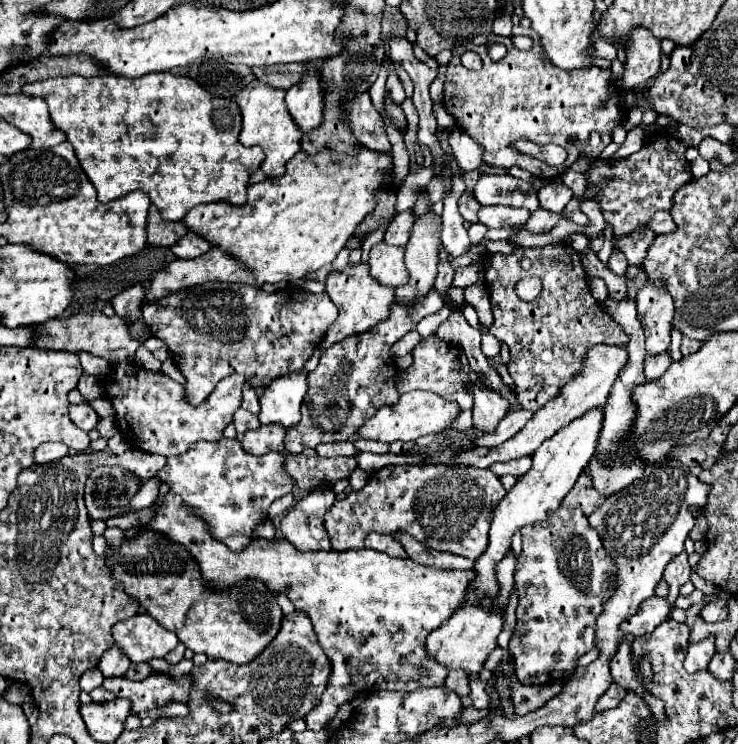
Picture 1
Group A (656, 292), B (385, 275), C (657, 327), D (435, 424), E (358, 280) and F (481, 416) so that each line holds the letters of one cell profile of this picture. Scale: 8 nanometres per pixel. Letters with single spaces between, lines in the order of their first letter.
A C
B
D
E
F

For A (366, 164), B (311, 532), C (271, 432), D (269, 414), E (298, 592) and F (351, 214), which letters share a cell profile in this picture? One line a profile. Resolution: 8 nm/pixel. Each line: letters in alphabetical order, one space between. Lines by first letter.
A F
B
C
D
E

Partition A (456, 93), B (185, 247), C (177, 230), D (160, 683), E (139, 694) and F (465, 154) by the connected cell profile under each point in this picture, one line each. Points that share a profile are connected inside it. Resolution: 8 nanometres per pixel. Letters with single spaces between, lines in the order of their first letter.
A
B
C
D E
F

